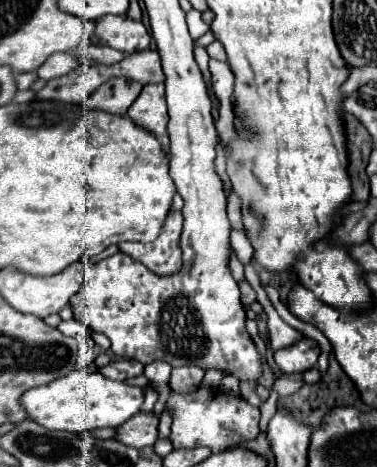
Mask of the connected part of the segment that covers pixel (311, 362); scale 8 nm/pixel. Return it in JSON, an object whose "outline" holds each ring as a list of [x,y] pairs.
{"outline":[[[301,339],[295,345],[275,353],[275,363],[283,373],[303,373],[317,365],[321,355],[319,343],[315,339]]]}

